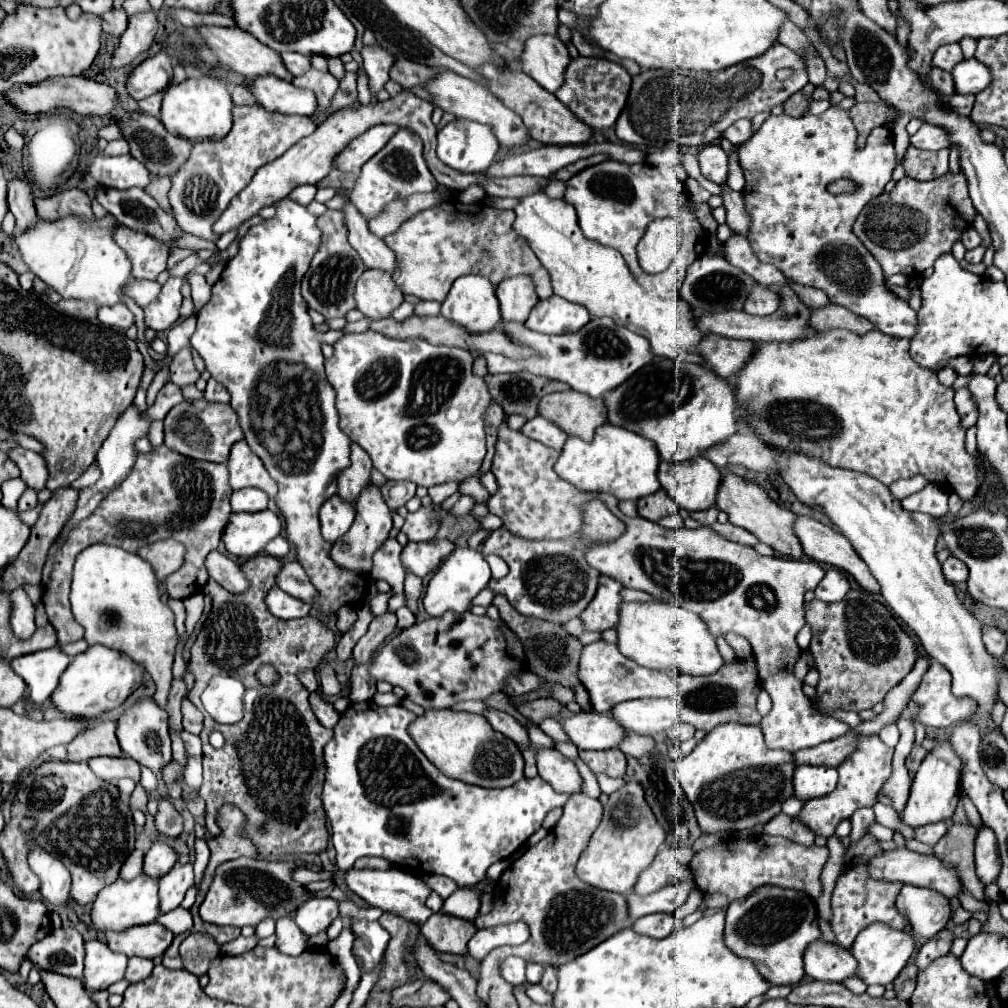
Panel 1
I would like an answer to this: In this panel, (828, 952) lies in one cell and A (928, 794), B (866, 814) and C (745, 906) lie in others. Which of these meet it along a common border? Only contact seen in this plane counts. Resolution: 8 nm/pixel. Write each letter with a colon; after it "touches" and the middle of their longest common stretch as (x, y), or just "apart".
A: apart
B: apart
C: touches (804, 951)

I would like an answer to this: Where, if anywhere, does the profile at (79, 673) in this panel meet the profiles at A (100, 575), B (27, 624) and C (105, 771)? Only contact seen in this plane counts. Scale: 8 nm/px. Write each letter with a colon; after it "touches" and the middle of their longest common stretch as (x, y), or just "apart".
A: touches (121, 653)
B: apart
C: apart

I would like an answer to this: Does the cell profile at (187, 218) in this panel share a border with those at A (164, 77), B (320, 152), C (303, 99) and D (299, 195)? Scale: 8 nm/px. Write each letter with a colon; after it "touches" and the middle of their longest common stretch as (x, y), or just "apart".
A: apart
B: touches (253, 176)
C: touches (282, 113)
D: apart

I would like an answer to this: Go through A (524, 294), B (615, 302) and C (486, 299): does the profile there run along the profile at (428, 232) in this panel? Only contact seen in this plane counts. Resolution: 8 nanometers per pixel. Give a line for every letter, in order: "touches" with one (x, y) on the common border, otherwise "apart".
A: touches (523, 275)
B: touches (532, 250)
C: touches (467, 274)

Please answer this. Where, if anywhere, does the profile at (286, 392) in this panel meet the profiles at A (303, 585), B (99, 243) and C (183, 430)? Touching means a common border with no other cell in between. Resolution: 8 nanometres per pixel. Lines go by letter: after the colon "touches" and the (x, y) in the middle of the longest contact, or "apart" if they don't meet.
A: touches (309, 579)
B: apart
C: touches (238, 420)

